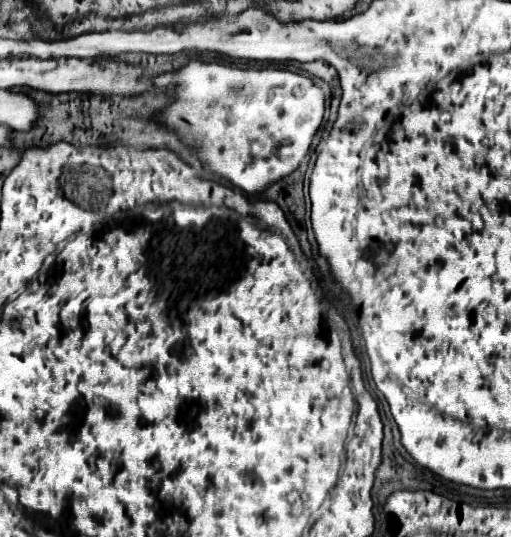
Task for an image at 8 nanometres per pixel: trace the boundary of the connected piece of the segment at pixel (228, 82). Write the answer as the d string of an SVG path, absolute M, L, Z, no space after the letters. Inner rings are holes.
M190 61L180 71L154 79L158 89L174 87L176 101L160 113L160 121L176 131L188 145L196 145L204 169L232 181L246 193L260 193L270 183L288 177L304 159L324 115L324 93L308 77L281 68L243 69L218 63ZM186 125L182 131L180 127Z

